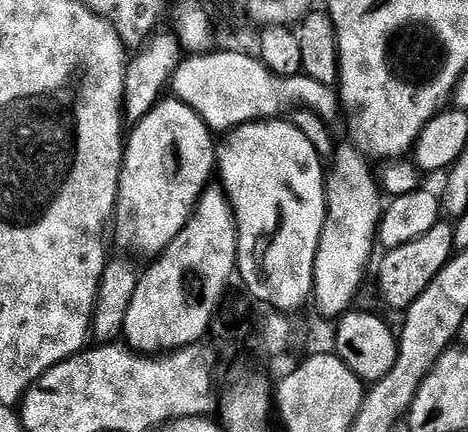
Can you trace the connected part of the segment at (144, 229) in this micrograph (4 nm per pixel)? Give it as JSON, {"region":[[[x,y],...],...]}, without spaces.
{"region":[[[159,100],[149,114],[132,126],[133,134],[128,134],[123,145],[121,182],[117,188],[116,224],[121,224],[122,231],[152,255],[160,254],[183,231],[217,164],[215,137],[204,119],[187,103],[168,100]]]}

